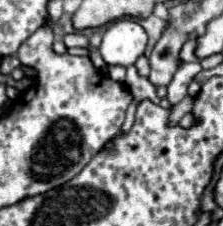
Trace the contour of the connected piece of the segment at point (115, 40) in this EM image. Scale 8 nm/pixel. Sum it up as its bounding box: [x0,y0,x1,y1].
[99,20,147,66]

